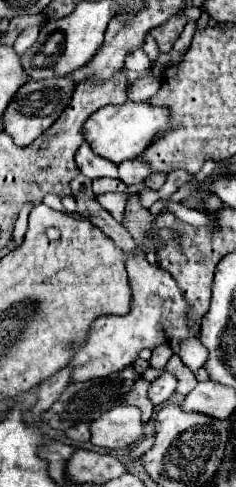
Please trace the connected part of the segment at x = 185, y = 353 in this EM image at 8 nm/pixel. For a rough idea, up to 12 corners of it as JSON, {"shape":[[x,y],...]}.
{"shape":[[198,338],[178,344],[178,356],[186,368],[202,368],[208,352]]}

